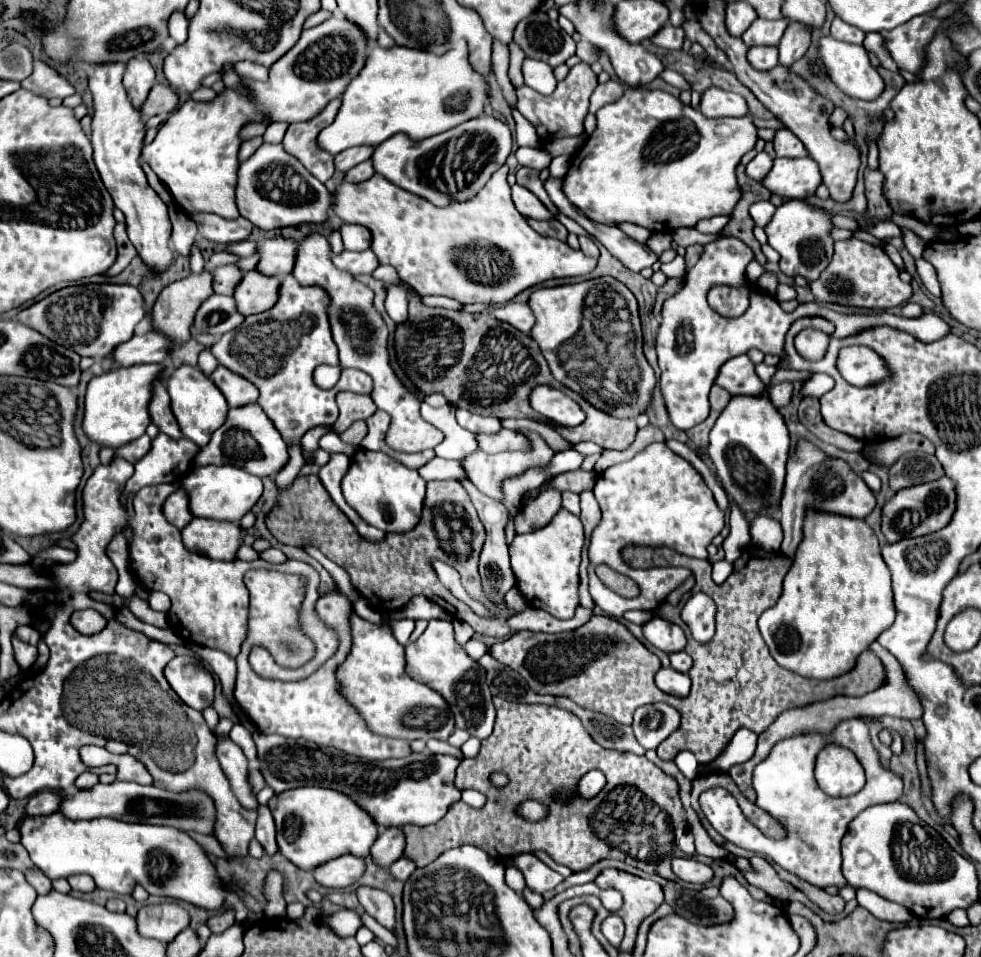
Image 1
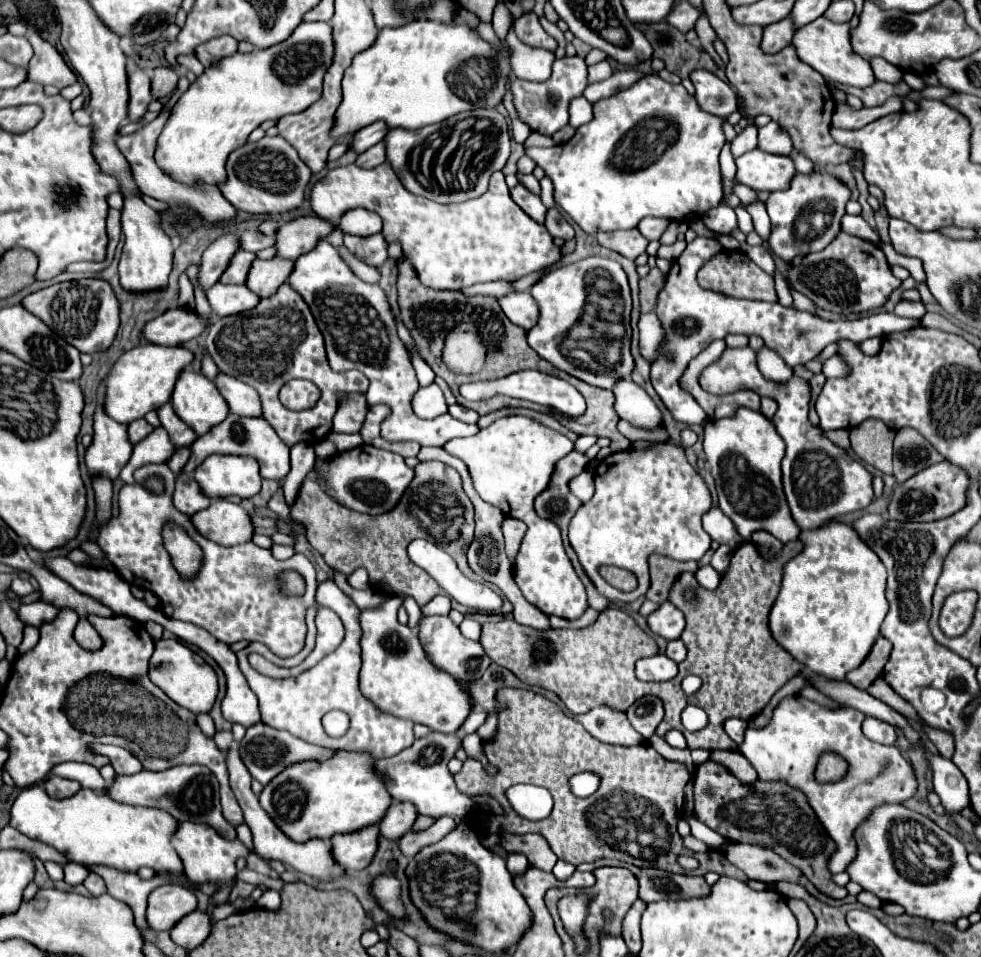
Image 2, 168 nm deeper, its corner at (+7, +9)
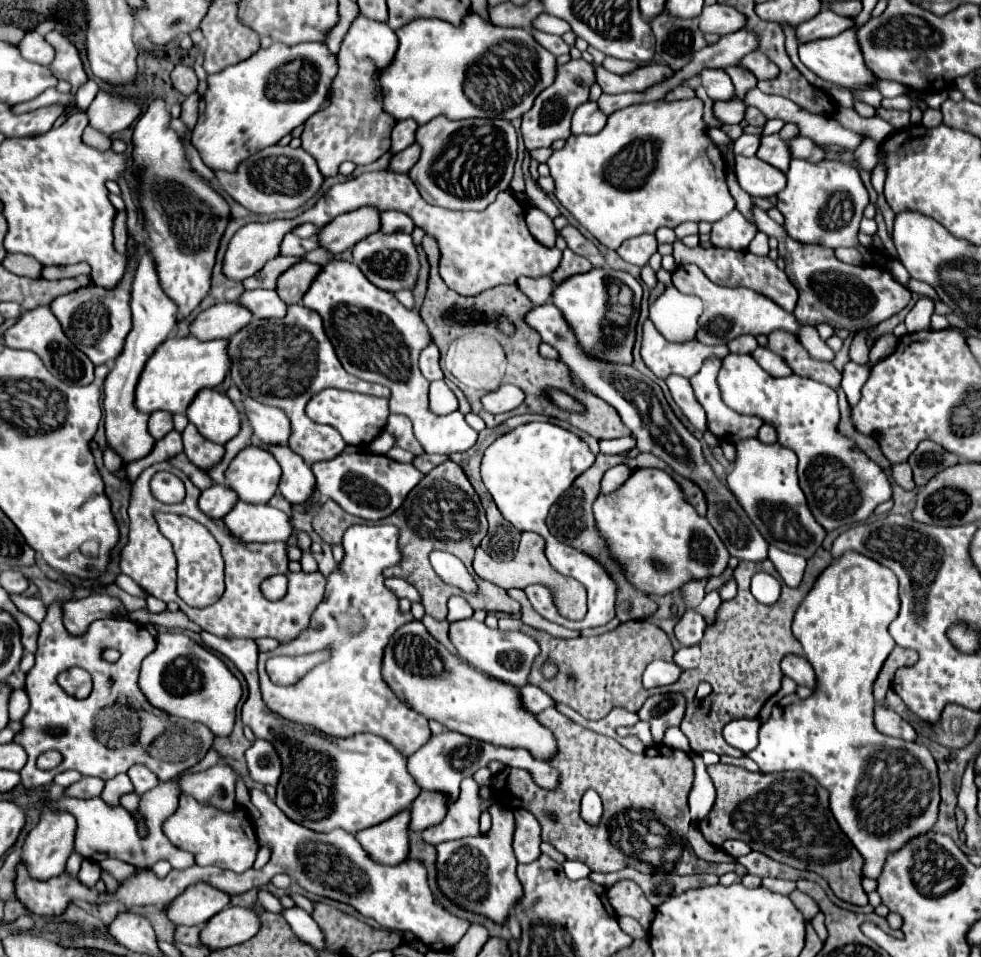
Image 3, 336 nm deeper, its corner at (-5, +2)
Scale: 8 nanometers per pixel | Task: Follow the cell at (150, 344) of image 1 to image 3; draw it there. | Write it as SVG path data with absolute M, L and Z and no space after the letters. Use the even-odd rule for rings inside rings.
M218 303L218 305L204 309L190 323L190 335L200 341L230 339L250 319L252 319L252 315L248 315L248 311L244 311L244 307L240 307L236 303Z

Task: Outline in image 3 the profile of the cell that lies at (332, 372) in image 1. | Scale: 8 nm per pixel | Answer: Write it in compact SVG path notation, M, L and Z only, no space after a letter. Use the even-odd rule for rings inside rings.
M332 259L320 269L302 303L322 317L326 335L350 375L390 389L390 413L410 417L414 435L426 453L462 453L476 443L478 433L468 427L460 411L446 417L436 417L428 411L430 383L418 369L418 355L430 343L430 335L416 311L406 309L392 293L368 283L354 263L342 259Z

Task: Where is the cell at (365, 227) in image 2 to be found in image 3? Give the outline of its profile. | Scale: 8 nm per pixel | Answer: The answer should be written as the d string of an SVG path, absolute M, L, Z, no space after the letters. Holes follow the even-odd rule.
M384 211L380 213L380 231L382 233L412 233L414 223L408 215L400 211Z

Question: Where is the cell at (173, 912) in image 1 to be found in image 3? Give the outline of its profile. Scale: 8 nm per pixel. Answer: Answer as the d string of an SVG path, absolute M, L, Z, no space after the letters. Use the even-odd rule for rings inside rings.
M196 883L192 887L186 887L166 909L166 917L174 927L180 925L204 925L212 915L220 913L228 907L230 895L208 887L204 883Z

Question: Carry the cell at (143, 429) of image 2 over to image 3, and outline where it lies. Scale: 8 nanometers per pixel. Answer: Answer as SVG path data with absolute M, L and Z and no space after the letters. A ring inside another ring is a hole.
M156 411L156 415L150 415L148 431L154 439L162 439L166 433L172 431L172 415L164 415L164 411Z

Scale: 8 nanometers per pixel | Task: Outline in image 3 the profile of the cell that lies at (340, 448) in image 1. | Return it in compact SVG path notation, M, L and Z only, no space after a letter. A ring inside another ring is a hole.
M382 431L366 449L372 451L372 453L388 453L390 449L394 447L394 441L392 441L392 435L388 435L386 431Z

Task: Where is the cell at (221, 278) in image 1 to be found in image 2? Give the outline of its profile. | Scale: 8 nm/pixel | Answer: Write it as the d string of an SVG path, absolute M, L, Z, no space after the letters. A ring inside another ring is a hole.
M240 250L230 266L226 268L226 272L222 274L220 282L222 284L244 284L246 282L246 276L248 276L248 268L252 266L252 262L256 260L256 254L254 252L246 252L246 250Z

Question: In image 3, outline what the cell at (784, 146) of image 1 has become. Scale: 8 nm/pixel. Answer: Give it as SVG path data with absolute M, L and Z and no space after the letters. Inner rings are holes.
M778 133L762 137L760 149L758 149L758 157L760 157L762 161L768 161L770 165L778 167L780 171L788 171L790 159L792 159L790 147L780 139Z

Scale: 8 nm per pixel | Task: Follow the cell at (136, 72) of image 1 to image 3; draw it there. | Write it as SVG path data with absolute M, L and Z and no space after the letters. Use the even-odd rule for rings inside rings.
M152 99L134 127L132 143L136 167L142 169L140 201L146 217L144 229L150 237L146 247L156 261L164 291L176 301L182 315L190 315L210 289L210 271L230 217L230 207L212 185L186 167L184 147L178 133L170 129L170 119L164 101Z

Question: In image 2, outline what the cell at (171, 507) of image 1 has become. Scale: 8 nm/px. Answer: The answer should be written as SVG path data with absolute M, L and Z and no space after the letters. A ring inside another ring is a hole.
M180 474L176 478L176 490L174 490L174 506L192 516L204 508L208 508L210 500L202 496L196 480L192 480L192 476L186 476L186 474Z

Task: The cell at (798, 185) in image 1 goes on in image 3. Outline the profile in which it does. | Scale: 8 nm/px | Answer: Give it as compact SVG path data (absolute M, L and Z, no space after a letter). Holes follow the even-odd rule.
M736 157L736 177L740 187L752 197L772 197L786 187L786 173L758 157Z

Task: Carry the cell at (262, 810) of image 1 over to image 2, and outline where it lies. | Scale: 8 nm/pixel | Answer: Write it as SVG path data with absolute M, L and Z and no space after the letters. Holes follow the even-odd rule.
M266 890L258 904L266 910L280 910L280 894L276 890Z

